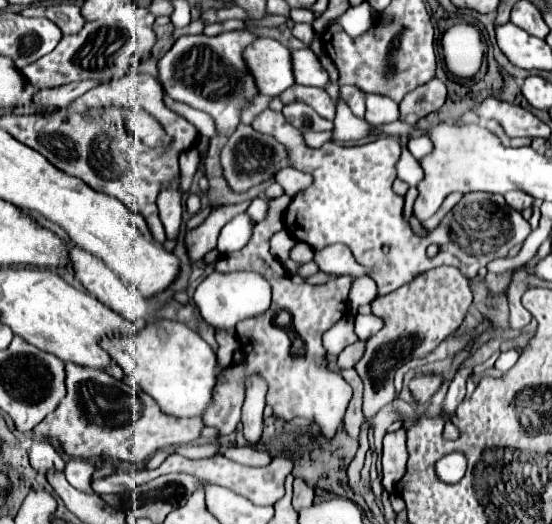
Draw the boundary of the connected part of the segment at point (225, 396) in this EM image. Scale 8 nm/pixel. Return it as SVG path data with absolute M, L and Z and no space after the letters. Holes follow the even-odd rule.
M286 195L272 199L268 203L268 211L272 211L272 219L260 221L252 229L252 237L240 251L234 251L230 255L222 255L216 263L216 271L254 271L266 277L266 281L272 287L272 305L256 317L242 319L236 325L236 333L240 339L240 347L244 353L244 361L240 365L230 365L218 375L216 387L214 387L214 401L204 413L204 423L218 427L220 435L228 435L236 429L242 415L242 403L244 403L244 391L246 391L246 379L250 375L260 375L268 383L268 395L266 405L273 409L273 415L284 420L294 417L304 417L310 421L316 421L322 427L322 435L332 437L344 419L346 405L352 397L352 387L344 381L344 377L328 367L326 351L322 347L322 335L336 325L346 309L348 309L348 291L352 277L336 277L330 279L324 285L294 285L286 273L286 269L280 265L280 261L270 253L270 237L284 229L284 211L288 207L290 199ZM278 311L288 311L292 321L286 327L278 327L274 323ZM294 339L302 339L304 353L296 355L292 353Z

